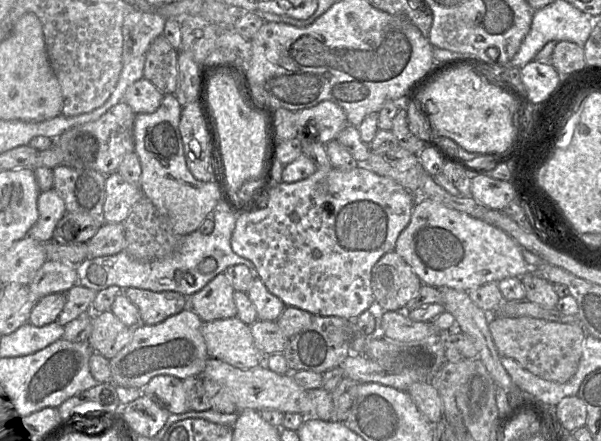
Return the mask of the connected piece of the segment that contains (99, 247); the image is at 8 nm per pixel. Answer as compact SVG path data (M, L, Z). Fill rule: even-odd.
M103 223L97 233L87 242L88 257L109 256L126 247L123 223Z

